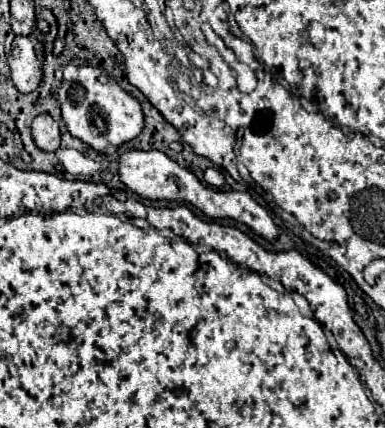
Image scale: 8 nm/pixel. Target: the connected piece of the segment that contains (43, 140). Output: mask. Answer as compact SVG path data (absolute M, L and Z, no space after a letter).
M49 113L37 115L33 119L31 131L33 131L33 141L39 149L43 149L43 151L57 151L59 149L59 125Z

